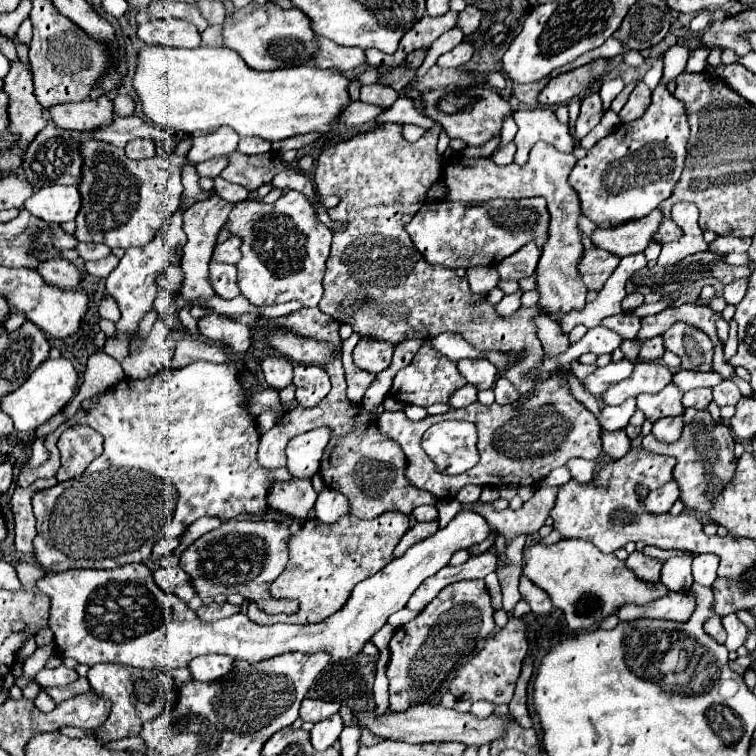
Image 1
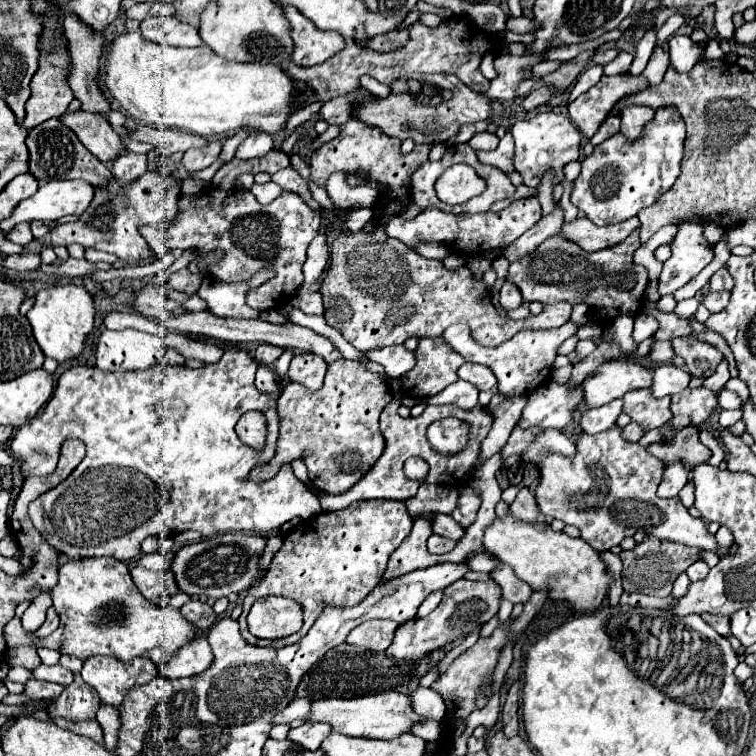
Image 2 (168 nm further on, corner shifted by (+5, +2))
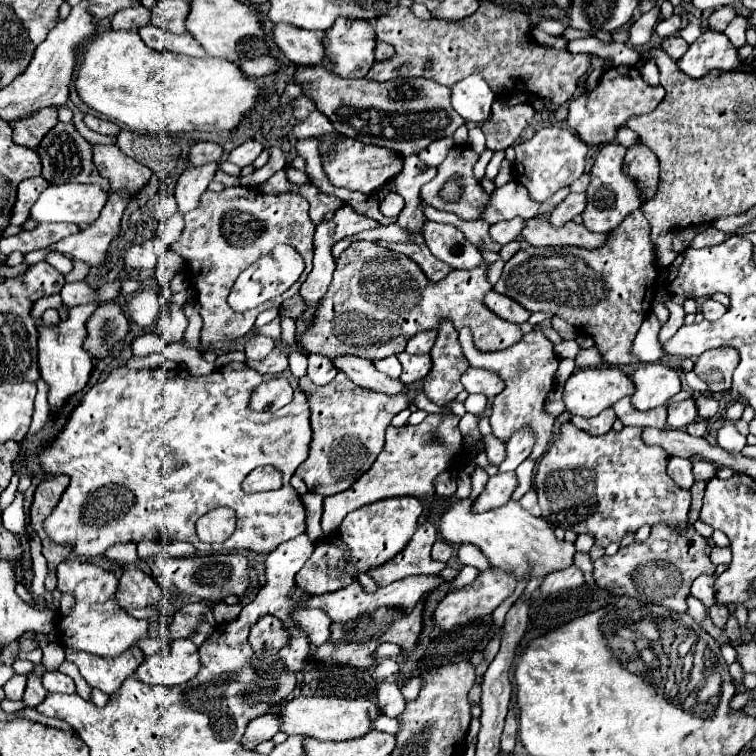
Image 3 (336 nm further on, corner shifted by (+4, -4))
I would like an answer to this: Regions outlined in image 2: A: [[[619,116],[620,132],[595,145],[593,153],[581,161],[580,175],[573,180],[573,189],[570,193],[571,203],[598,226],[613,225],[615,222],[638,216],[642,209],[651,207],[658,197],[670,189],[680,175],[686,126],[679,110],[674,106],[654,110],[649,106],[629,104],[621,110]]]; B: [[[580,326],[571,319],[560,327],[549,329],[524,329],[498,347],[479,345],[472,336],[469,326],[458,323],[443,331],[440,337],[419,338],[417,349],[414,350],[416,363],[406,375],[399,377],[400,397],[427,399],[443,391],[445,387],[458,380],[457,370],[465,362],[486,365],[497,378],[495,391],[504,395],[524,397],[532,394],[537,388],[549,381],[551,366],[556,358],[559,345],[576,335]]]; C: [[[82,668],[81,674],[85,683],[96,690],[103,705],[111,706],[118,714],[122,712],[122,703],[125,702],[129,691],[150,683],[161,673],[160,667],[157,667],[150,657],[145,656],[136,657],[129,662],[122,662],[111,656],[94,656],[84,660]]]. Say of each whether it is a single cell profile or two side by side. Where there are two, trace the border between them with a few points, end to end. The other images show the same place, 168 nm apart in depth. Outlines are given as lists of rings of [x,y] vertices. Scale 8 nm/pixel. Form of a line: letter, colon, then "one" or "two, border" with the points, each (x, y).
A: two, border (655, 110), (651, 120), (636, 138), (628, 138), (619, 132)
B: two, border (439, 337), (458, 352), (465, 361)
C: one

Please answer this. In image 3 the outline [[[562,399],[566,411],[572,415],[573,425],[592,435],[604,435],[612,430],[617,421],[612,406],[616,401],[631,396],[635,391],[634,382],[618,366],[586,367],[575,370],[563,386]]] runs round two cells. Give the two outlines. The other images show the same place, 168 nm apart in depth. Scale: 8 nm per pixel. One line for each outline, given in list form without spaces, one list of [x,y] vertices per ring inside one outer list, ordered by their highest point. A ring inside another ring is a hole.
[[[618,366],[586,367],[575,370],[563,386],[562,399],[566,411],[579,417],[594,417],[598,413],[615,405],[616,401],[631,396],[635,391],[634,382]]]
[[[609,407],[594,417],[585,418],[574,415],[570,421],[573,425],[579,427],[579,429],[585,431],[585,433],[604,435],[612,430],[613,424],[617,421],[617,418],[616,414],[614,414],[614,409]]]

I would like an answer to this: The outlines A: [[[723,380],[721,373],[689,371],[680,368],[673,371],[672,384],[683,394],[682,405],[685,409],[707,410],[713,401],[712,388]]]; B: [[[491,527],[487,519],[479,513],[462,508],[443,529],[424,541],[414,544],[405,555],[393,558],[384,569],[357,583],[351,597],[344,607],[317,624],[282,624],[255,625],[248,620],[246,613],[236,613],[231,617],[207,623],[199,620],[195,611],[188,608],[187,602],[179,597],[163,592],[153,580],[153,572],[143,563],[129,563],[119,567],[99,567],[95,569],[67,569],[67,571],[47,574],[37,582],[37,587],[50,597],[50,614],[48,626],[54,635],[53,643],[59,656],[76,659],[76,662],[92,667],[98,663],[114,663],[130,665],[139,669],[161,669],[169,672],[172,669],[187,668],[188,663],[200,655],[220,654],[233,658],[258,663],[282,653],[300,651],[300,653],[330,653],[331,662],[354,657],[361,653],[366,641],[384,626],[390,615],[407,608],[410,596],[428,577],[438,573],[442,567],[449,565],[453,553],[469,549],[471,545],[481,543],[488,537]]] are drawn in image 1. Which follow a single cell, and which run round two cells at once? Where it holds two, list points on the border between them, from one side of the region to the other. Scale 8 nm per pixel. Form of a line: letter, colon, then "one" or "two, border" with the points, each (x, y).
A: two, border (711, 388), (691, 388), (683, 394)
B: one

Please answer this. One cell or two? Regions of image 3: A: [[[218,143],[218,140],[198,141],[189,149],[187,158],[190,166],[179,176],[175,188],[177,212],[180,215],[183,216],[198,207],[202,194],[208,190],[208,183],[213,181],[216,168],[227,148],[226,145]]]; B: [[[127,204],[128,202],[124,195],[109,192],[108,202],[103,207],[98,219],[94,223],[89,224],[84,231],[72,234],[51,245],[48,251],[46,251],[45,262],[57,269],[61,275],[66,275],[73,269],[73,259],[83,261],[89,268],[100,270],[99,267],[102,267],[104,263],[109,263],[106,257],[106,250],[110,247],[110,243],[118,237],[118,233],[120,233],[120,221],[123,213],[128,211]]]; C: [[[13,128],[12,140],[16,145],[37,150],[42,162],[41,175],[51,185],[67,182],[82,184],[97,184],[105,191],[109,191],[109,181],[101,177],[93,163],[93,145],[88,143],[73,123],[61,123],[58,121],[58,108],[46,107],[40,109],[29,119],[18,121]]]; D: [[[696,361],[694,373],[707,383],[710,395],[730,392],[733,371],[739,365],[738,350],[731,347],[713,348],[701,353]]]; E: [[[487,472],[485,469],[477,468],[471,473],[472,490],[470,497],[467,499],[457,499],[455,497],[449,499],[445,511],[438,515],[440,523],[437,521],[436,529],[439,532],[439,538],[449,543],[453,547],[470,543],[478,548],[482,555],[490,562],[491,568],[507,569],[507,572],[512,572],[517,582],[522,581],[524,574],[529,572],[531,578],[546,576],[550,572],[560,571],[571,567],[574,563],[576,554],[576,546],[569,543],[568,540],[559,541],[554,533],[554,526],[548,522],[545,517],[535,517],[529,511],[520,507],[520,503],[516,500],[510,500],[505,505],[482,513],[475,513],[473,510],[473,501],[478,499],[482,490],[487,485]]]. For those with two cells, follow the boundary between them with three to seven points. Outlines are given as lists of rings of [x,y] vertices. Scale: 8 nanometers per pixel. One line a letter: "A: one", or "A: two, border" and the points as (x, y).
A: two, border (218, 164), (207, 162), (197, 166), (190, 165)
B: two, border (48, 250), (57, 250), (67, 254), (72, 259)
C: two, border (59, 122), (41, 139), (37, 149)
D: one
E: one

